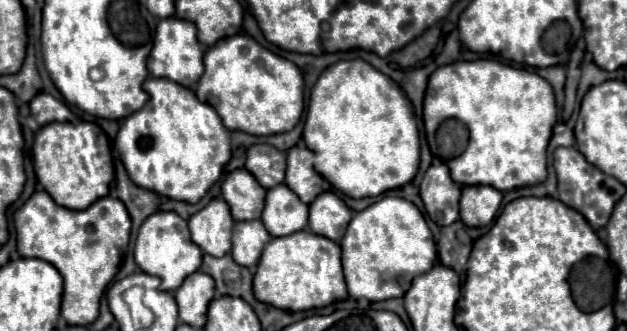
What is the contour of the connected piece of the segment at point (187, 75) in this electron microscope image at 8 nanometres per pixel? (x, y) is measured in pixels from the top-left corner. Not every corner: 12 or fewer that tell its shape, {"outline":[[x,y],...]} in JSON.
{"outline":[[161,20],[147,68],[193,88],[203,74],[195,24]]}

